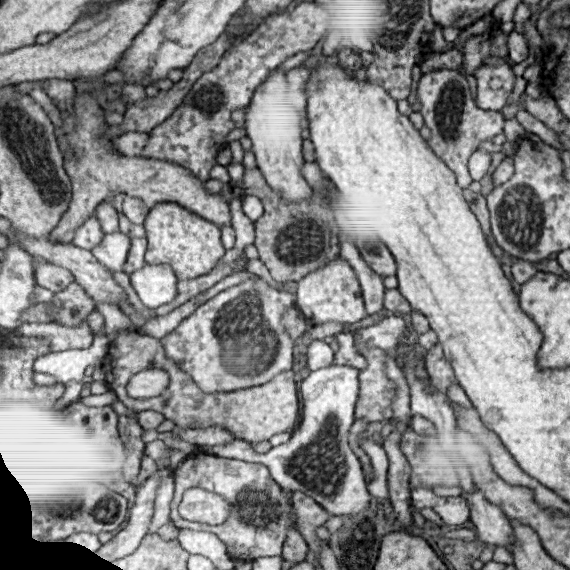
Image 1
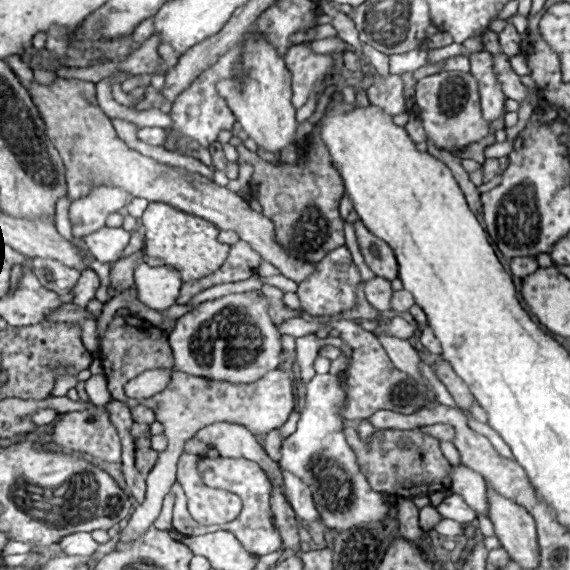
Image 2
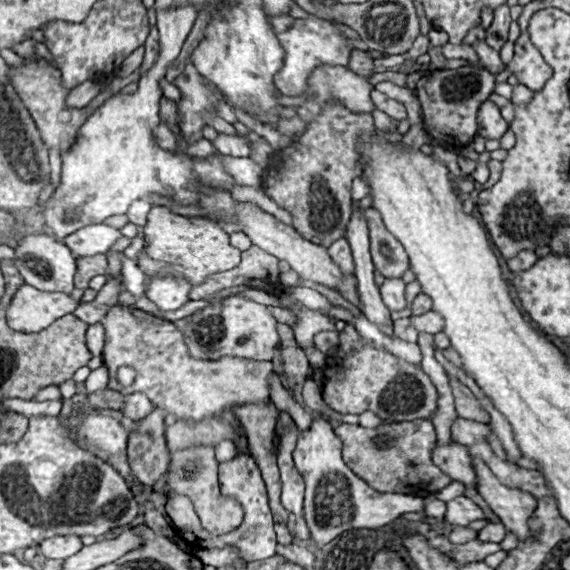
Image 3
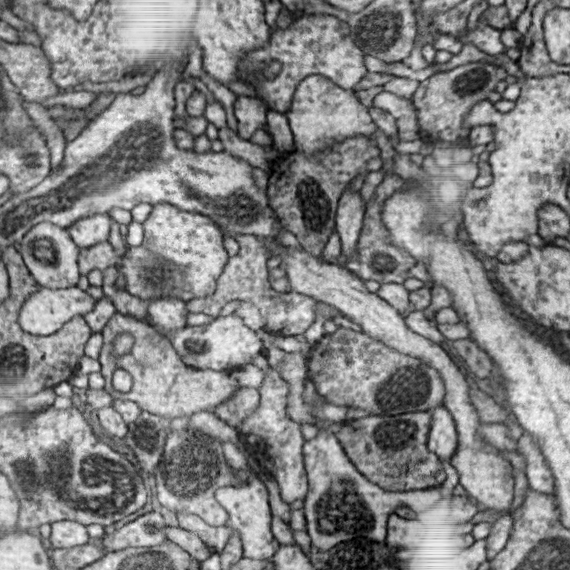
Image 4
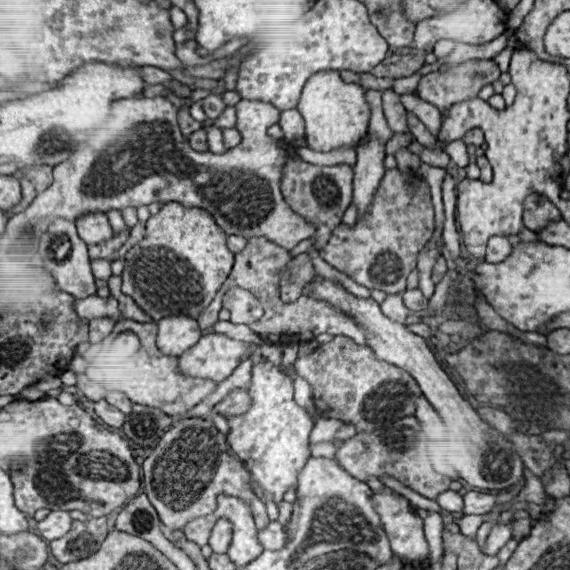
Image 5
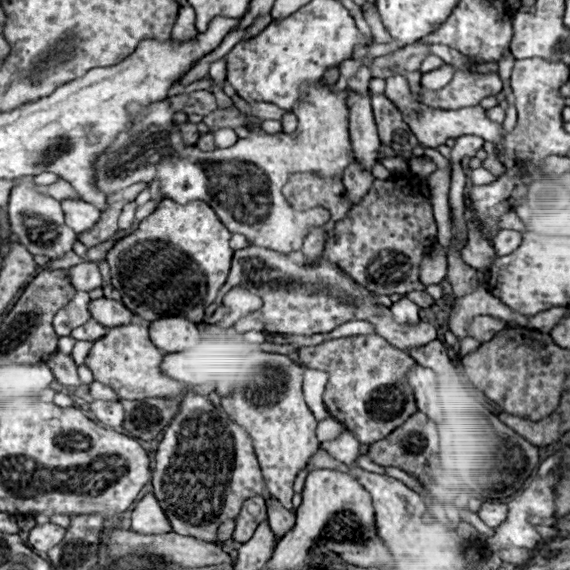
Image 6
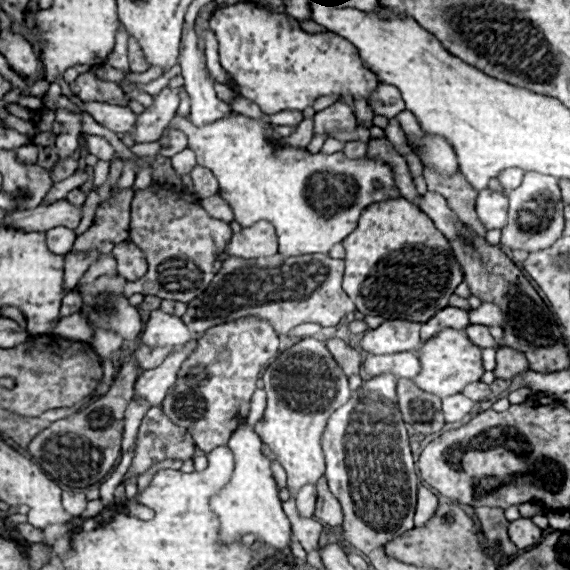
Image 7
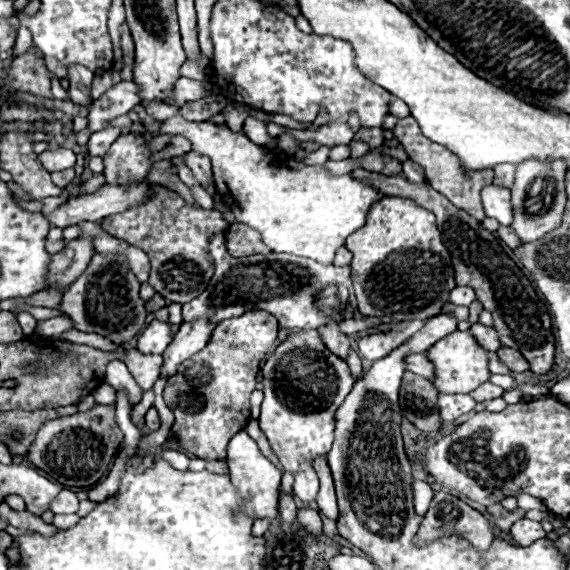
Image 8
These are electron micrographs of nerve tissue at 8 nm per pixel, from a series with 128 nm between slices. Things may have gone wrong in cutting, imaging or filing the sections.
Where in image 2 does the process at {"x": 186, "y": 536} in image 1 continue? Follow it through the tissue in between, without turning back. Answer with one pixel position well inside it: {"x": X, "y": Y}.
{"x": 226, "y": 555}

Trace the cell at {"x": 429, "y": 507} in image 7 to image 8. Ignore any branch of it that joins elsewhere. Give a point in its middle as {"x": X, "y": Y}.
{"x": 423, "y": 494}

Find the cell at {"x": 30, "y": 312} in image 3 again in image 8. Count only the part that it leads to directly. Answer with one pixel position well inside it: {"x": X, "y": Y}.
{"x": 373, "y": 480}

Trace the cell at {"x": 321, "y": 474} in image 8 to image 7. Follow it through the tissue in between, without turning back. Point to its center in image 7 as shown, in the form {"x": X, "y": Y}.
{"x": 327, "y": 512}

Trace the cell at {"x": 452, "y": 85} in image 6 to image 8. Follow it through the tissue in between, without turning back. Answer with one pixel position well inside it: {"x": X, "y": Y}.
{"x": 79, "y": 78}

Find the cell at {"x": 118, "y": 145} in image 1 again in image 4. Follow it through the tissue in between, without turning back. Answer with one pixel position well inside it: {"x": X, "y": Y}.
{"x": 184, "y": 139}

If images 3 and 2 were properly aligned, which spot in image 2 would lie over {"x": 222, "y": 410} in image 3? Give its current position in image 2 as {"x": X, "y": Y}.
{"x": 216, "y": 419}

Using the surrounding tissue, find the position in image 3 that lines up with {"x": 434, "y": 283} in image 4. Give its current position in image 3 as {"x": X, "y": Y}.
{"x": 437, "y": 285}

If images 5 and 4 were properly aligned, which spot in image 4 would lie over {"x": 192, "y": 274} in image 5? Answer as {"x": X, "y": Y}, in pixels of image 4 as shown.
{"x": 187, "y": 274}

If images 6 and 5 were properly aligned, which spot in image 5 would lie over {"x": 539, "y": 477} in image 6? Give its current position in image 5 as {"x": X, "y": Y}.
{"x": 533, "y": 465}

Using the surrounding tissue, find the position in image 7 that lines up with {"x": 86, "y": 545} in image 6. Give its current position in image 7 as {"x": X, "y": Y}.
{"x": 482, "y": 543}

